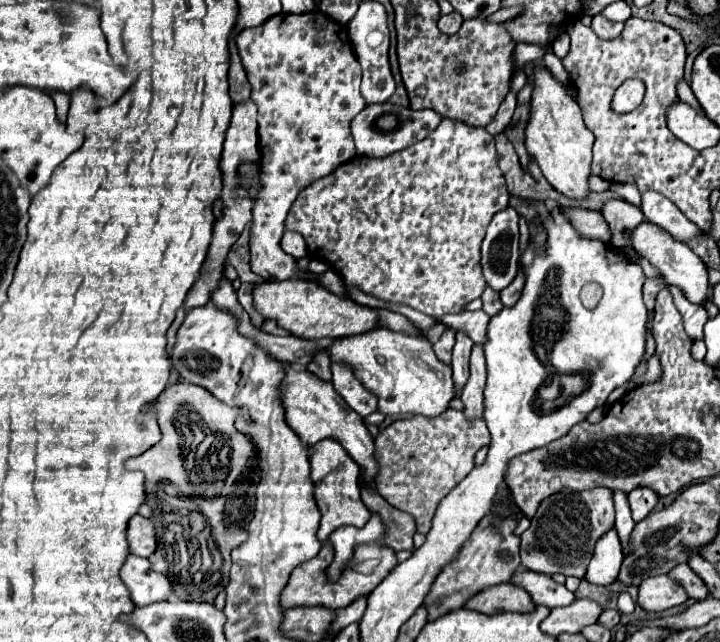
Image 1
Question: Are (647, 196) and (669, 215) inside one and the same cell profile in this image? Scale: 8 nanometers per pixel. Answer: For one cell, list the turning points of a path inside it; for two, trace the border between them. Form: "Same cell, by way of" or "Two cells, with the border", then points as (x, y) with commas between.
Same cell, by way of (648, 213)

